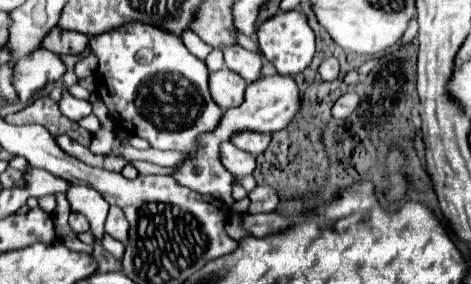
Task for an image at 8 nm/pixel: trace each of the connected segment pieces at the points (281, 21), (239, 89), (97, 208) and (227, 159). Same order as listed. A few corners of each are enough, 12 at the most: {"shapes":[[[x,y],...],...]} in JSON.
{"shapes":[[[299,10],[257,30],[263,56],[279,74],[303,72],[315,34]],[[229,68],[211,72],[211,96],[223,110],[243,102],[247,82]],[[71,186],[71,212],[87,216],[101,242],[109,210],[103,196],[87,186]],[[221,146],[221,162],[235,178],[251,176],[255,158],[235,148]]]}

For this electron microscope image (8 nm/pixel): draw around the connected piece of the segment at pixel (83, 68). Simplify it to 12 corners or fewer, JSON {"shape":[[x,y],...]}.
{"shape":[[93,54],[77,62],[75,74],[87,78],[95,72],[97,60]]}

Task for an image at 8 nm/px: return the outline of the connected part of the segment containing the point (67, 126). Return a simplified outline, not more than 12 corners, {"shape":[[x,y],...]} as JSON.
{"shape":[[41,96],[9,114],[9,124],[41,124],[53,136],[67,134],[89,146],[91,134]]}

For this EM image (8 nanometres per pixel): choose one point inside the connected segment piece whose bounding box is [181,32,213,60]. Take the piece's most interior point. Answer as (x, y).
(194, 44)

